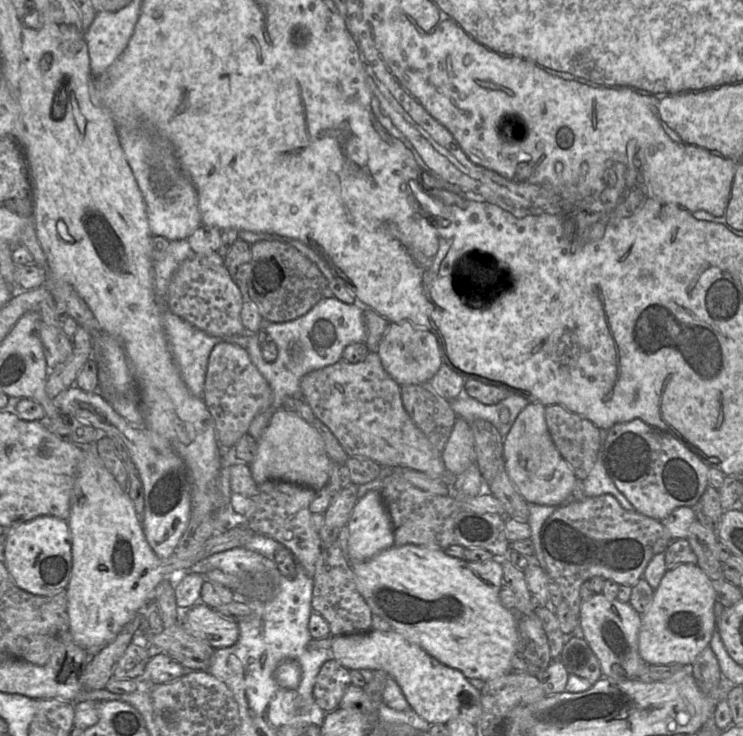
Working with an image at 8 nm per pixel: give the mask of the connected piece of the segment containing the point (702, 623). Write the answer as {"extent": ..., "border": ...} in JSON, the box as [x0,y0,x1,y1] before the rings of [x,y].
{"extent":[638,564,716,667],"border":[[[680,564],[667,570],[647,611],[641,615],[638,651],[648,665],[690,667],[698,654],[709,646],[716,627],[715,591],[712,581],[696,564]]]}

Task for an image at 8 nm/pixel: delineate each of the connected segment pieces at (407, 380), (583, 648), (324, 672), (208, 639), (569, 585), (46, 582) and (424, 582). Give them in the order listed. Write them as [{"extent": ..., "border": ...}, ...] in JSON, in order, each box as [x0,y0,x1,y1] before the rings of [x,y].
[{"extent":[376,322,442,386],"border":[[[411,322],[389,323],[376,353],[384,370],[400,386],[429,382],[442,364],[437,337],[428,329]]]},{"extent":[558,634,602,685],"border":[[[580,634],[567,637],[558,659],[569,674],[582,677],[592,685],[602,679],[600,663]]]},{"extent":[313,659,351,713],"border":[[[330,659],[321,666],[316,677],[313,688],[314,700],[325,713],[335,711],[339,708],[349,685],[351,685],[350,670],[336,659]]]},{"extent":[181,603,239,649],"border":[[[197,603],[183,615],[181,625],[214,649],[232,646],[239,636],[238,623],[225,618],[204,603]]]},{"extent":[540,494,671,617],"border":[[[610,494],[560,505],[544,522],[540,539],[545,572],[559,586],[564,600],[577,617],[582,603],[582,583],[592,577],[601,577],[633,587],[653,556],[664,553],[671,542],[661,521],[625,510]]]},{"extent":[5,516,72,596],"border":[[[38,516],[6,529],[5,563],[15,584],[22,590],[50,596],[67,587],[72,570],[71,535],[67,520]]]},{"extent":[352,544,520,681],"border":[[[407,544],[393,545],[372,558],[352,564],[355,583],[359,593],[367,602],[371,612],[389,623],[392,630],[401,634],[406,640],[418,645],[440,663],[459,670],[466,678],[478,678],[488,681],[510,672],[510,664],[514,654],[520,652],[520,636],[516,626],[515,611],[506,609],[500,602],[499,590],[503,583],[503,569],[500,562],[494,559],[485,562],[471,562],[448,556],[441,548]]]}]

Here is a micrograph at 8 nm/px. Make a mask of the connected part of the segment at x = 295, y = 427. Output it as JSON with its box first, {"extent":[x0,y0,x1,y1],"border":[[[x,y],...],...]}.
{"extent":[249,408,330,491],"border":[[[283,408],[273,414],[257,440],[257,452],[249,466],[257,485],[268,480],[281,480],[317,491],[326,485],[330,476],[330,458],[322,437],[298,412]]]}

